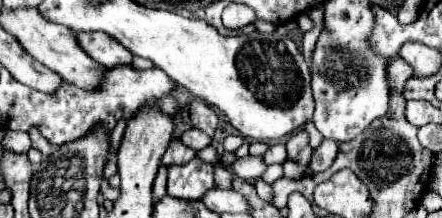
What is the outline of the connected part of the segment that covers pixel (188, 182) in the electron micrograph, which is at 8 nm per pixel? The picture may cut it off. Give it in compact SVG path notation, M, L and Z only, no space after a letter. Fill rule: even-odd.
M193 158L187 164L171 164L167 166L167 172L167 192L173 198L201 200L205 192L215 188L213 166L201 162L199 158Z

